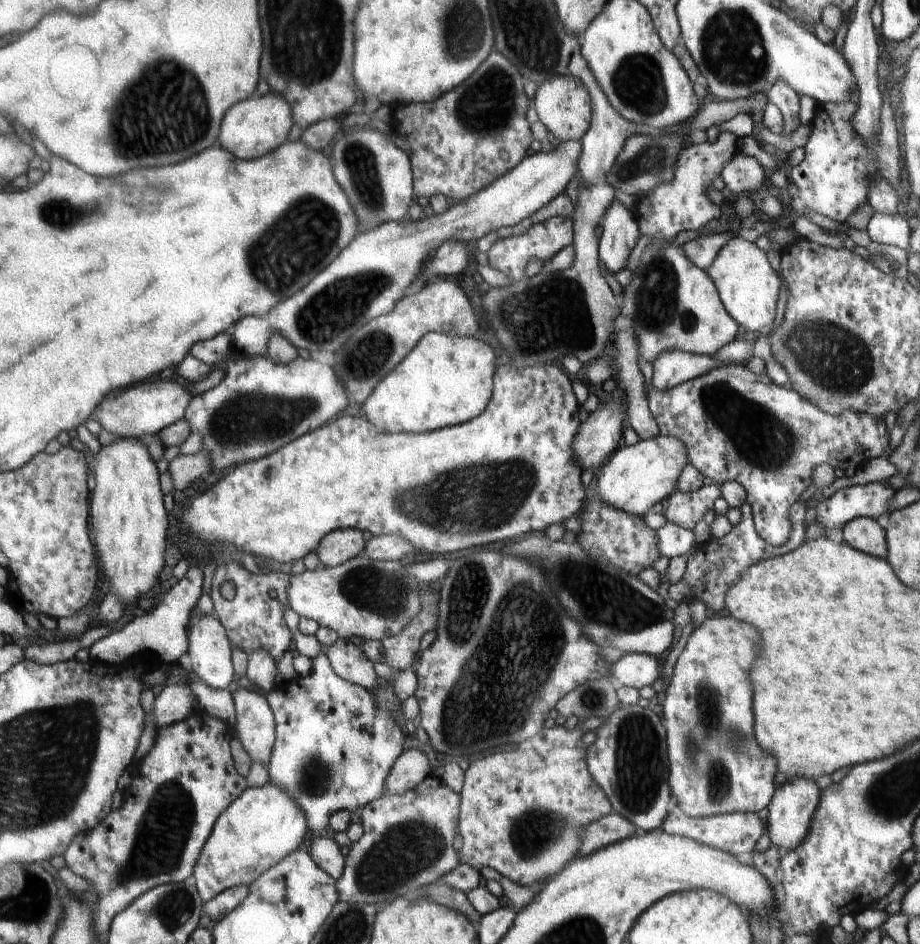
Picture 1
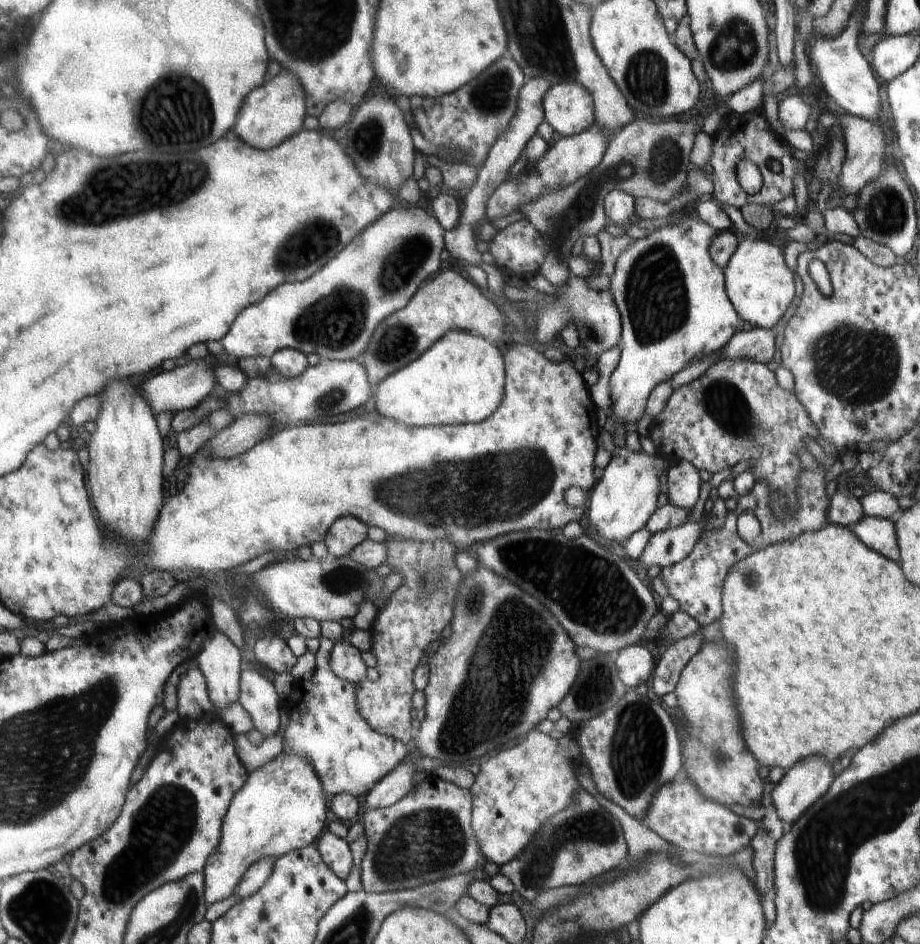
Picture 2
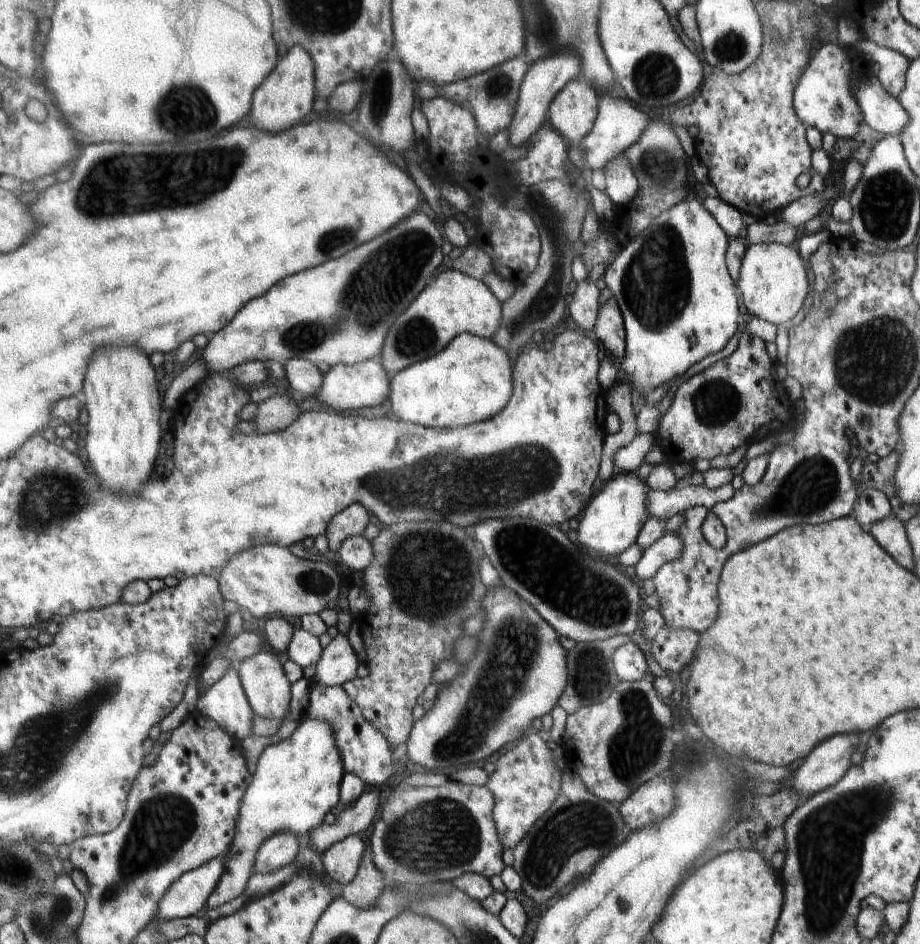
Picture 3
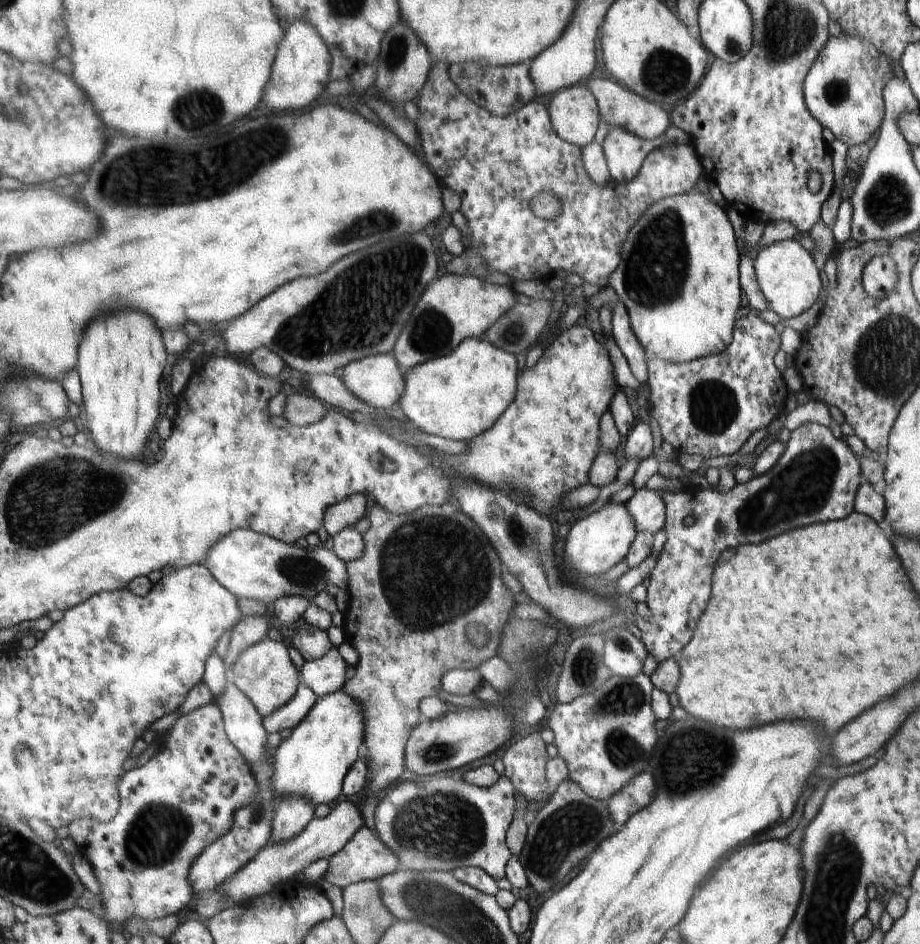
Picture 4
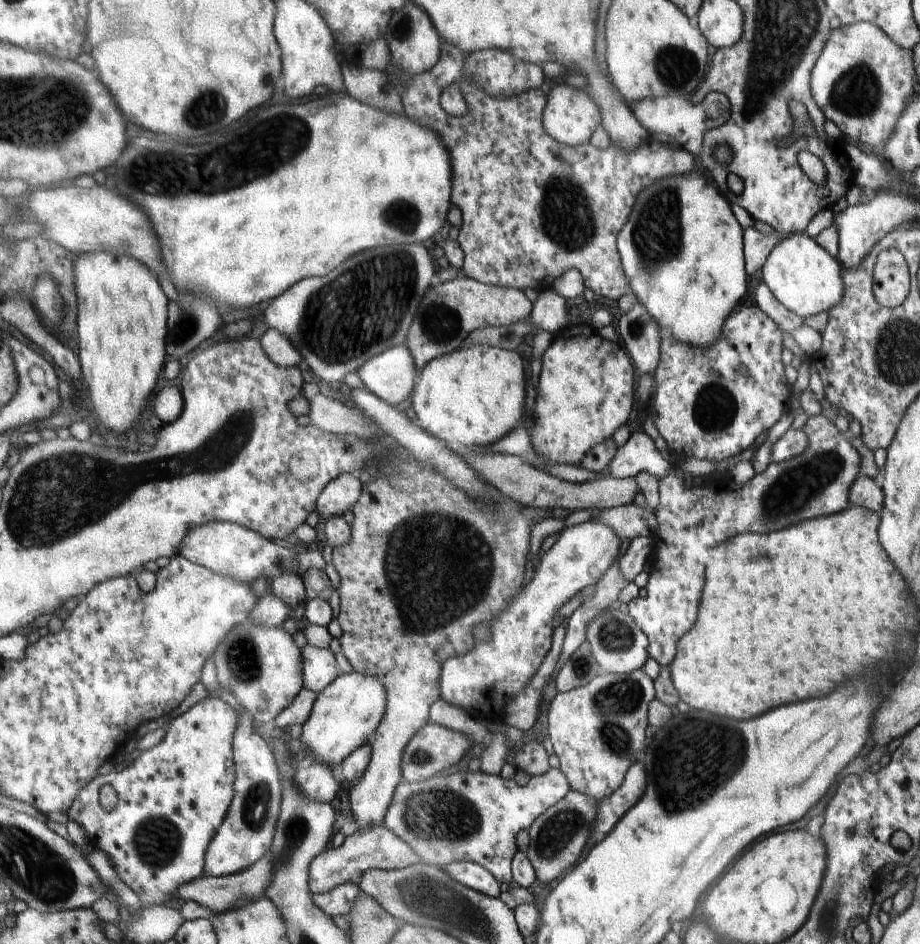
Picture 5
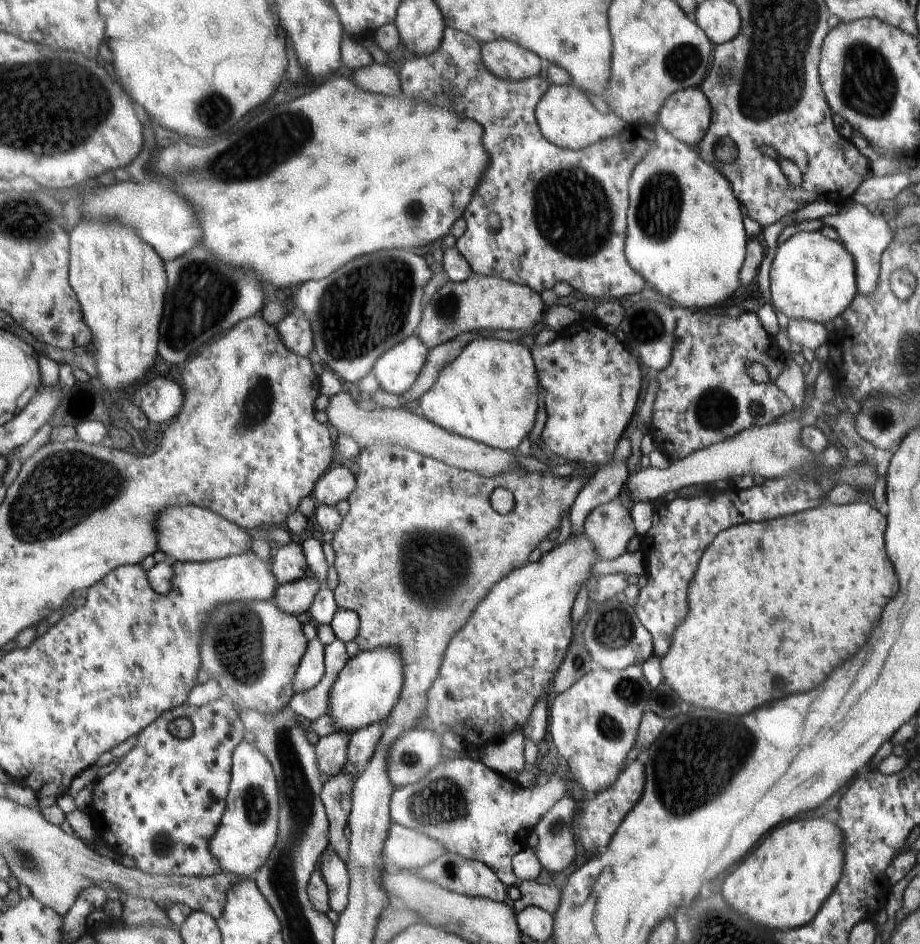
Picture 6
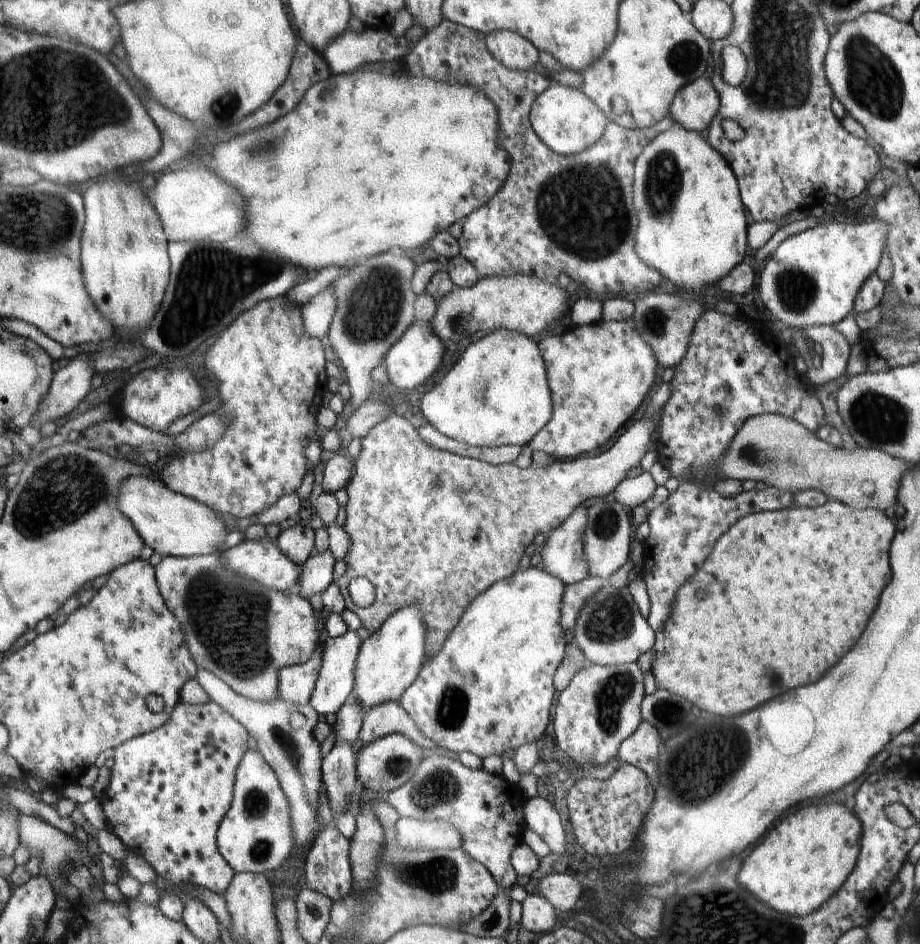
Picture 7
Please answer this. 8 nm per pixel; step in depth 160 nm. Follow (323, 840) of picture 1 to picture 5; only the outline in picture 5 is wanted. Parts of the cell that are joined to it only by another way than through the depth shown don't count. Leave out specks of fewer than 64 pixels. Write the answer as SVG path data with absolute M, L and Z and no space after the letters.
M384 825L362 827L353 834L345 836L341 847L326 849L325 853L318 854L309 864L309 891L318 896L325 894L338 885L360 885L361 878L369 869L403 869L421 862L417 852L398 838L397 834L388 830Z

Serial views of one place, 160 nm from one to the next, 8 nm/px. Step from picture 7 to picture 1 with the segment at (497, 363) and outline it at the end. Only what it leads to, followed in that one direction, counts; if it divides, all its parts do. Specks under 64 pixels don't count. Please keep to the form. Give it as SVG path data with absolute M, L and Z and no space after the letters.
M444 333L426 334L418 346L414 346L414 354L398 366L398 370L390 373L374 390L374 398L362 406L365 418L368 418L380 432L420 433L447 428L473 421L484 413L494 390L494 368L496 356L488 344L475 337L460 337Z

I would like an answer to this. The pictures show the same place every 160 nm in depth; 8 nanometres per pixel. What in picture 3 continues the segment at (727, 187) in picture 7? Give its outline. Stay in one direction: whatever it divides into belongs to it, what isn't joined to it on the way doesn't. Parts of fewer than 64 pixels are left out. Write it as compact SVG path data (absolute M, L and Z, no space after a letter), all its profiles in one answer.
M686 198L682 202L674 205L668 211L664 211L659 214L653 223L645 227L641 233L633 238L628 244L624 244L622 249L617 252L616 258L611 262L611 265L607 266L606 272L604 272L603 278L606 282L606 286L612 291L612 296L617 298L618 304L620 304L621 313L624 315L625 321L625 356L621 358L621 372L629 385L633 388L634 395L644 396L652 389L669 383L670 380L682 376L688 368L690 368L696 362L700 362L708 354L716 354L720 352L726 342L736 334L738 330L738 314L740 314L740 304L738 304L738 296L736 296L736 286L732 282L732 275L729 273L728 263L726 262L725 252L728 249L728 235L722 230L722 227L717 223L712 215L705 209L705 205L698 202L696 199Z

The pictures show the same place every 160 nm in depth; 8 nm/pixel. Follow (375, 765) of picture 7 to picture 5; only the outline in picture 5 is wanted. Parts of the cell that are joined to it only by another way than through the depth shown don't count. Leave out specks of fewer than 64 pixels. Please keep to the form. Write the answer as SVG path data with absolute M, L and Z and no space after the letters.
M426 723L410 740L405 749L403 757L404 780L408 783L417 783L434 777L445 768L458 764L458 760L472 748L472 744L474 744L474 740L470 735L436 723Z

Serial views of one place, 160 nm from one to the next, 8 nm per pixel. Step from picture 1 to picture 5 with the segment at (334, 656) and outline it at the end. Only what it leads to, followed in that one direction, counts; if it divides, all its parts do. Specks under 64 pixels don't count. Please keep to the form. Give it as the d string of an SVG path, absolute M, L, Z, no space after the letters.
M305 645L302 649L305 663L305 688L318 694L338 678L334 653L328 649L317 649Z

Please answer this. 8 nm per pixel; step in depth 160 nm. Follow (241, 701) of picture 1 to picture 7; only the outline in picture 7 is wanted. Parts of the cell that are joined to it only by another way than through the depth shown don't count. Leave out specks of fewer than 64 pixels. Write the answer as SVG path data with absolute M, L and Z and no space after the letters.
M219 554L200 555L197 557L173 557L164 556L161 562L157 564L158 588L165 597L166 606L173 610L175 617L182 623L185 632L185 642L189 653L193 656L194 662L198 663L199 669L205 669L213 675L222 679L233 691L237 691L244 698L258 701L270 702L276 700L279 696L280 670L285 667L301 665L313 656L316 648L316 640L319 640L319 634L316 632L316 620L310 603L300 596L294 590L277 591L273 588L262 586L261 584L246 581L238 573L232 572L225 566L223 557Z

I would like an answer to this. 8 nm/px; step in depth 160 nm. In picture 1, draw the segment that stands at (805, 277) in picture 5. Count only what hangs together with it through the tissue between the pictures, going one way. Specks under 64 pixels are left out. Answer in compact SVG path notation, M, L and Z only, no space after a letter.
M730 238L724 248L720 248L716 260L706 272L714 280L726 311L742 328L750 332L761 332L776 321L774 308L780 294L780 278L774 274L766 254L754 244L754 240L746 242L742 238Z

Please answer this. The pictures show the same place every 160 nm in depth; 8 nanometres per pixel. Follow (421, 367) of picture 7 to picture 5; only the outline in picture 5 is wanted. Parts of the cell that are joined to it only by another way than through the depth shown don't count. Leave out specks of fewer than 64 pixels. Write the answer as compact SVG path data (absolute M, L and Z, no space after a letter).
M405 344L370 358L356 372L364 388L390 405L405 401L416 388L416 369Z

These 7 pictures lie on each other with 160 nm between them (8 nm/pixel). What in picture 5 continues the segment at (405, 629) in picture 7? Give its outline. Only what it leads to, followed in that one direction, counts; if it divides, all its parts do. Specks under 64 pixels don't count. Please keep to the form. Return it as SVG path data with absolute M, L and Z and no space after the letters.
M354 670L347 675L338 675L338 678L331 682L322 692L317 694L308 720L302 725L300 742L309 755L307 761L318 761L325 763L335 771L340 767L354 752L372 740L377 726L385 716L386 691L382 683L374 677L356 673Z

